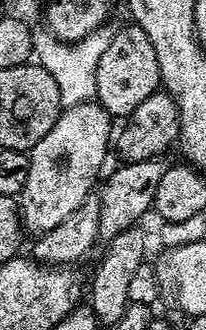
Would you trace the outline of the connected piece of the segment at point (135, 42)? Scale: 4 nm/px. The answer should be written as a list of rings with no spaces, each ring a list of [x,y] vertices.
[[[128,23],[128,26],[111,36],[108,48],[104,49],[104,54],[100,57],[96,77],[97,103],[112,117],[126,117],[145,97],[159,90],[160,86],[159,61],[152,41],[148,41],[148,35],[137,24]]]

